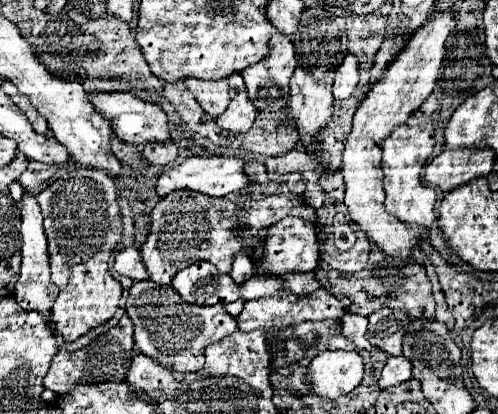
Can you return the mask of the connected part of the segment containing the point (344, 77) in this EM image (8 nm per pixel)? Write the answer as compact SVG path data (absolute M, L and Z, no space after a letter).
M347 53L343 63L335 71L335 83L333 83L335 99L351 97L357 83L359 83L359 63L351 53Z

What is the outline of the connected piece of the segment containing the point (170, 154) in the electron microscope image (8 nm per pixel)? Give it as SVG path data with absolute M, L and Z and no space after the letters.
M167 141L167 143L155 143L155 145L145 145L143 147L143 157L149 165L161 165L167 167L175 161L175 157L179 155L179 147L175 141Z

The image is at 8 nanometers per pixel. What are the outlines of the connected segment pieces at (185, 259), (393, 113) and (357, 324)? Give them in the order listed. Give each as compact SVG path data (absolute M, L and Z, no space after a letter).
M175 191L163 197L151 213L149 235L141 249L143 263L147 267L149 279L157 285L169 285L177 271L185 269L195 261L209 261L221 273L231 271L231 263L235 255L249 255L253 263L261 261L263 245L265 245L265 229L273 223L281 221L287 215L303 217L311 223L317 221L315 209L307 205L303 199L287 199L283 195L271 195L265 199L257 199L245 205L235 205L221 197L207 197L203 193L193 191Z
M445 11L445 13L433 13L427 23L407 41L407 47L397 55L397 61L393 61L387 67L385 77L373 85L373 89L367 93L367 97L363 99L361 107L357 109L355 117L353 117L353 129L351 135L347 139L345 151L343 151L343 161L345 161L345 205L351 213L351 219L367 233L367 239L371 243L377 243L383 247L383 253L387 255L395 255L401 257L403 261L407 261L413 255L413 245L419 243L421 233L427 229L423 227L415 227L415 225L403 225L403 221L399 221L395 215L387 213L383 207L383 199L385 199L385 191L383 191L383 171L381 171L381 141L401 123L405 123L413 111L417 111L421 107L421 103L431 95L435 81L439 77L439 67L441 61L445 57L445 41L449 37L449 33L455 27L455 19L453 19L453 11Z
M345 313L341 319L341 327L343 327L343 335L353 341L359 349L375 349L373 345L369 345L365 331L367 331L367 317L363 315L355 315L355 313Z

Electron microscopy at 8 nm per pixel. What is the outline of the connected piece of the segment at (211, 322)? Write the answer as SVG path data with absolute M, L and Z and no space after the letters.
M189 303L179 305L147 305L147 307L131 307L127 315L135 327L135 347L147 355L157 359L167 369L175 371L199 371L205 365L205 347L225 335L237 331L237 321L231 317L223 305L199 307Z

